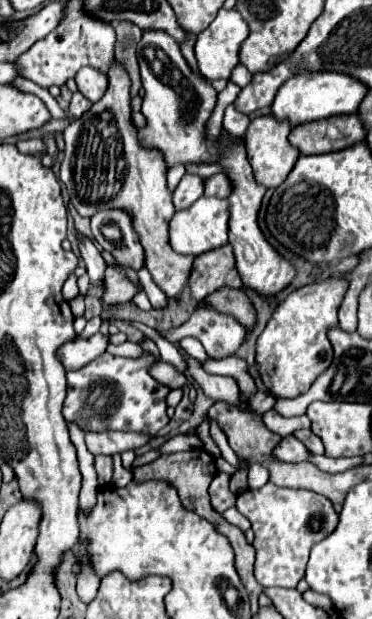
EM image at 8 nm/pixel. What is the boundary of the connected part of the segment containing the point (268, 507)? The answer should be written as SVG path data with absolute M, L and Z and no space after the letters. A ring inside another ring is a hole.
M267 482L259 490L241 492L235 506L251 522L251 530L255 532L255 578L265 588L295 588L305 576L311 548L327 538L339 522L339 516L327 498L321 498L309 490L279 488L273 482Z

